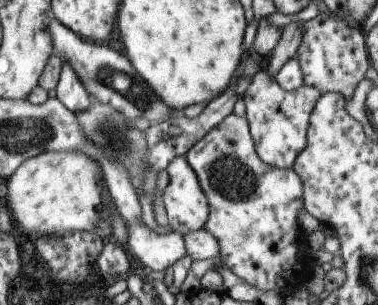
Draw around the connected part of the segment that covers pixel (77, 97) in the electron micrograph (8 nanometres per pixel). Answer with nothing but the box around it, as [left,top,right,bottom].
[56,61,91,113]

